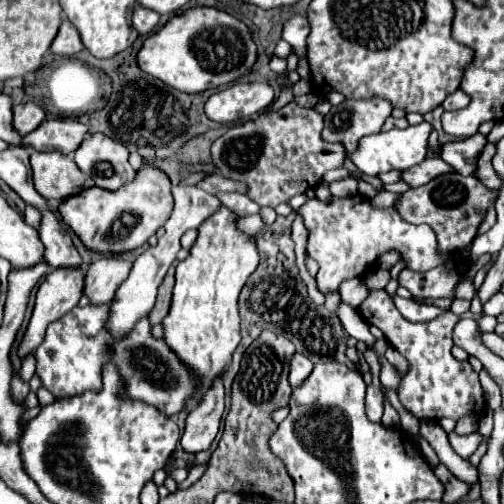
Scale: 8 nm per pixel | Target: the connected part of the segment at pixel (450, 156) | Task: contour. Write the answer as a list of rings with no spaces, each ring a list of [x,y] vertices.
[[[474,134],[466,140],[446,142],[440,150],[440,158],[458,174],[470,176],[476,170],[476,162],[484,146],[486,146],[486,136]]]

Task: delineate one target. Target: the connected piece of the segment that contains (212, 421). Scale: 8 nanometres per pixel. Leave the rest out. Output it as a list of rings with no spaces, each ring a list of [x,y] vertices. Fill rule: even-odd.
[[[218,378],[208,392],[204,392],[200,404],[188,414],[186,430],[180,440],[184,452],[196,454],[208,450],[212,440],[218,434],[220,418],[224,412],[224,386],[222,378]]]

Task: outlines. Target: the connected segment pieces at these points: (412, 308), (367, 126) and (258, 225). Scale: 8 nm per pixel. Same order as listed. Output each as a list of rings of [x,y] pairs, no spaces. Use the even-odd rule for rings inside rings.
[[[398,295],[392,296],[391,299],[400,313],[412,322],[431,320],[447,311],[432,305],[418,304],[412,300],[399,297]]]
[[[382,98],[374,100],[344,100],[324,116],[324,140],[344,144],[352,154],[360,138],[380,132],[384,120],[390,116],[392,104]]]
[[[258,214],[246,216],[246,218],[238,218],[238,226],[240,226],[240,230],[244,230],[244,234],[250,234],[250,236],[256,234],[256,232],[260,232],[264,228],[264,224],[262,224],[262,220],[260,220]]]

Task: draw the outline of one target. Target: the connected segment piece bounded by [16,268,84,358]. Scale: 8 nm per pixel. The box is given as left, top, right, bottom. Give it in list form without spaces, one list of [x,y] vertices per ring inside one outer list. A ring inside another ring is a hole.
[[[56,268],[44,278],[44,282],[40,284],[40,288],[36,292],[36,306],[34,306],[30,324],[28,324],[28,328],[24,332],[24,338],[22,338],[22,342],[18,346],[18,352],[16,352],[20,358],[32,354],[44,342],[46,328],[52,322],[60,320],[64,314],[68,314],[78,304],[78,300],[82,296],[82,288],[84,288],[84,272],[82,272],[82,268]]]

